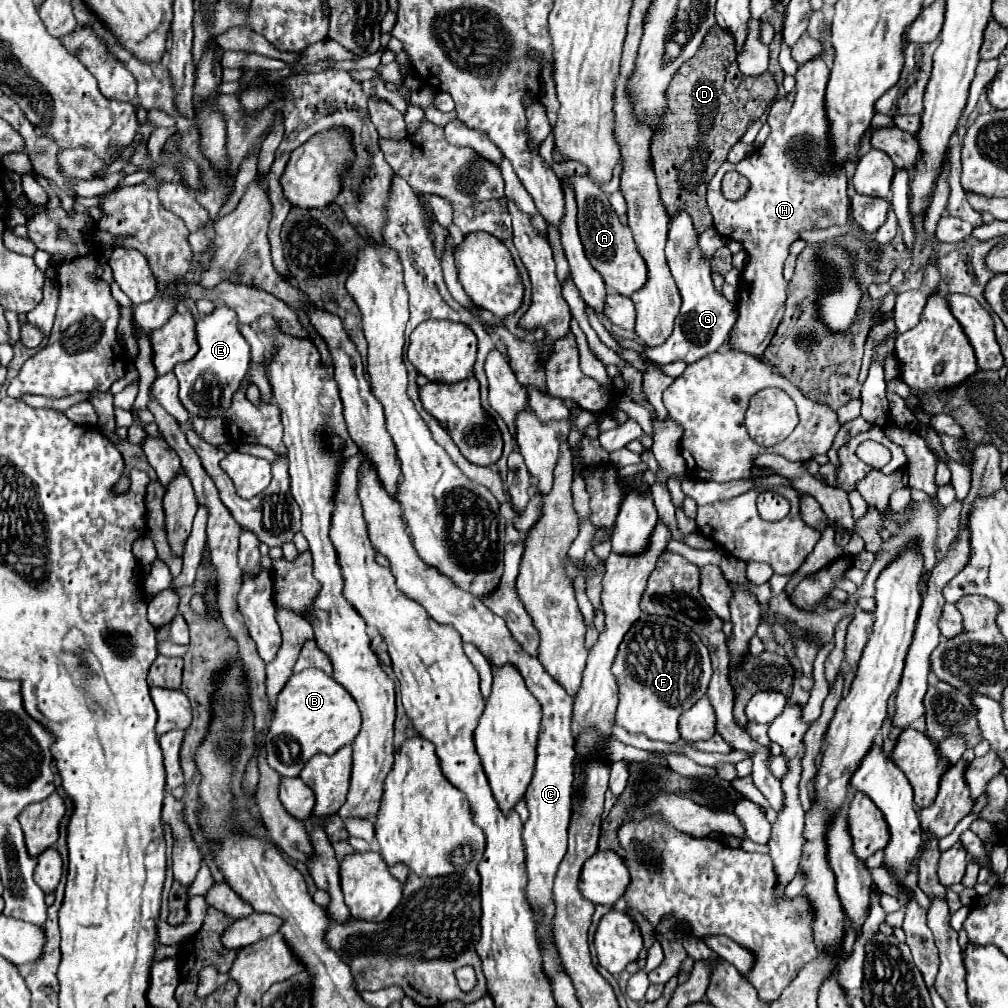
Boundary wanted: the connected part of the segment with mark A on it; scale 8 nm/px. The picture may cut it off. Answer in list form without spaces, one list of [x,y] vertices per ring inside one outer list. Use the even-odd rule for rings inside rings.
[[[574,175],[566,181],[570,189],[574,191],[576,205],[578,205],[578,231],[580,239],[586,251],[588,261],[592,267],[602,275],[608,289],[614,289],[614,293],[630,297],[632,293],[640,291],[644,283],[648,281],[648,267],[642,259],[642,255],[636,249],[636,243],[632,239],[632,233],[628,227],[624,227],[618,219],[618,215],[612,211],[608,195],[592,185],[592,181],[586,175]]]

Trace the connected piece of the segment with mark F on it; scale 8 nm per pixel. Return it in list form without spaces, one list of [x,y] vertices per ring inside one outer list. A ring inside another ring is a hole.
[[[642,613],[642,617],[624,635],[612,665],[612,673],[620,689],[616,723],[630,733],[644,733],[648,739],[674,743],[680,739],[678,717],[684,709],[690,709],[700,697],[706,695],[712,665],[708,649],[692,627],[672,617]],[[674,639],[692,639],[688,641],[692,657],[688,655],[686,659],[678,661],[678,647],[672,645]]]

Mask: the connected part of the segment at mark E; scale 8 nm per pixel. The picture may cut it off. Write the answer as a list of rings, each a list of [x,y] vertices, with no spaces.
[[[216,307],[210,315],[196,323],[196,339],[200,351],[196,359],[176,365],[174,373],[180,381],[180,401],[194,417],[218,417],[220,409],[228,409],[234,393],[242,385],[250,367],[250,345],[236,327],[236,313],[228,307]]]

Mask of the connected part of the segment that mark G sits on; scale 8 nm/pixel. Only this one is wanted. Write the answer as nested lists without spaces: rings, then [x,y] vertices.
[[[684,211],[672,217],[670,231],[668,231],[668,243],[666,243],[666,259],[676,279],[676,285],[680,289],[682,307],[680,307],[680,315],[676,317],[674,333],[670,335],[670,339],[660,347],[646,349],[644,355],[656,363],[672,363],[672,361],[694,363],[710,353],[716,353],[726,343],[728,331],[734,327],[738,319],[736,305],[726,301],[716,291],[712,277],[710,277],[710,265],[708,261],[702,259],[702,253],[698,249],[698,233],[694,231],[690,215]]]

